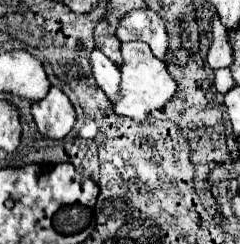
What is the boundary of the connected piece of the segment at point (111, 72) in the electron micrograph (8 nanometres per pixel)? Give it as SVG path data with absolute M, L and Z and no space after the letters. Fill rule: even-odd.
M98 48L90 52L90 66L92 66L92 76L96 84L106 92L108 98L118 98L118 86L120 86L120 74L116 64L106 58Z

